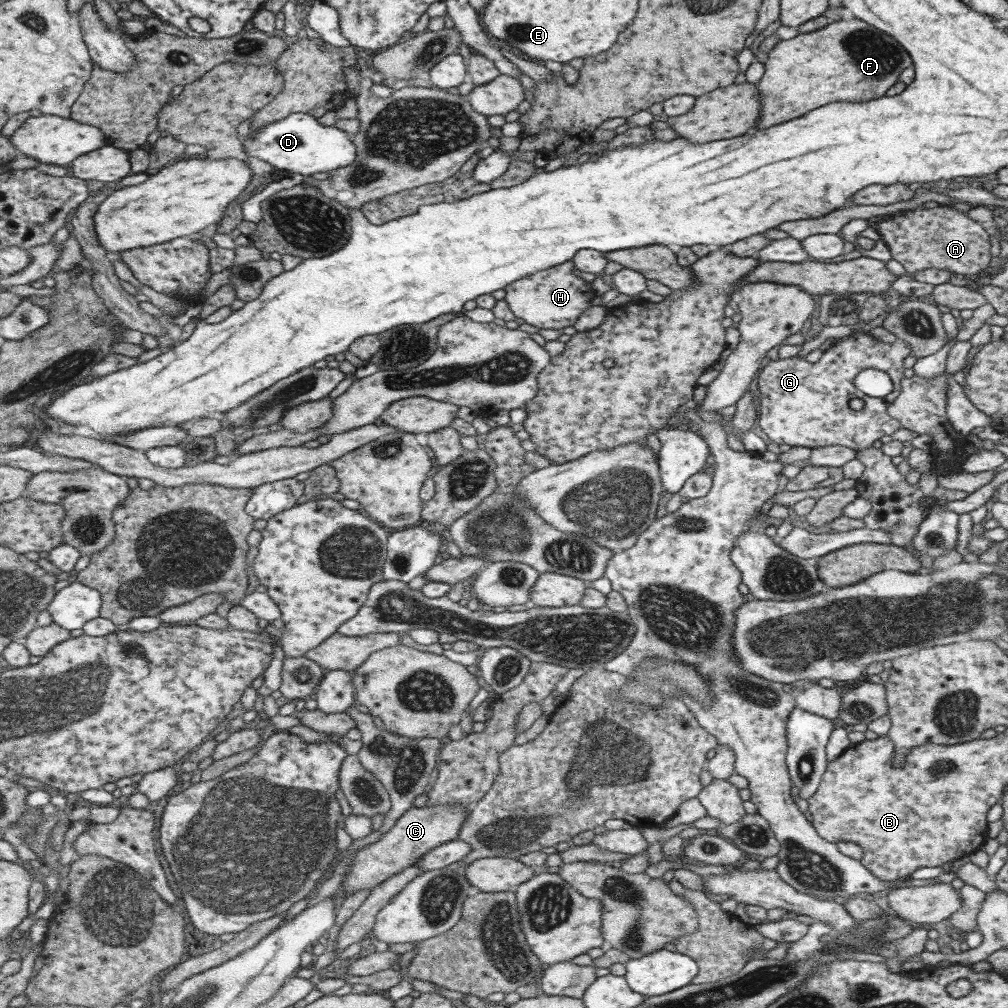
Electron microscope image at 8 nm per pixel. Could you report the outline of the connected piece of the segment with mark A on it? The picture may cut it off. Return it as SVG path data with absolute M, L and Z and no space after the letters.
M938 204L929 209L918 206L886 217L882 215L870 234L884 240L891 258L903 266L907 275L937 269L968 276L983 270L990 260L989 234L977 221L947 205Z

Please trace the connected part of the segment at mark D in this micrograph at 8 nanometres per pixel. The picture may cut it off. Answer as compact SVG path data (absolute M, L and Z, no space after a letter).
M293 113L283 120L265 125L257 132L246 136L244 145L248 155L270 162L277 169L289 173L298 173L306 178L320 172L330 173L339 167L356 162L357 147L347 138L347 132L335 125L322 126L317 117L305 113Z

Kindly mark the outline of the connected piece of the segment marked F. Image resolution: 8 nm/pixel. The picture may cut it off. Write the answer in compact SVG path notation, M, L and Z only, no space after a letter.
M853 17L850 20L832 21L820 30L799 33L790 40L779 40L767 53L764 61L764 73L756 82L760 116L752 132L755 129L769 128L775 124L781 124L786 120L812 111L819 106L825 106L829 102L865 102L869 98L879 98L885 94L890 86L898 81L899 73L904 68L912 66L908 52L903 50L891 36L877 31L877 28Z

